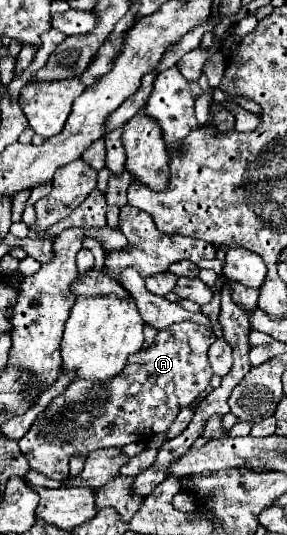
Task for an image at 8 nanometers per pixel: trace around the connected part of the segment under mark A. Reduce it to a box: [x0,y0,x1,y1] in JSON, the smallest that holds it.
[18,320,216,480]

